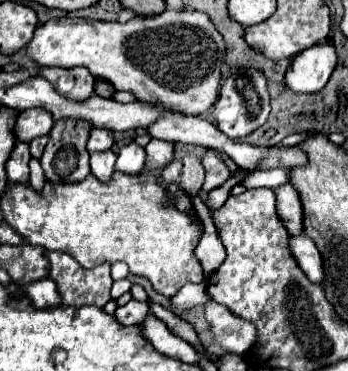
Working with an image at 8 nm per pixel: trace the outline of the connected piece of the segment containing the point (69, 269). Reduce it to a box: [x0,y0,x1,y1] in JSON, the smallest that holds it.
[47,252,111,308]

